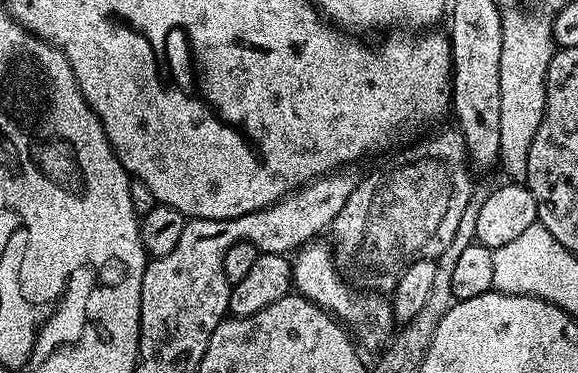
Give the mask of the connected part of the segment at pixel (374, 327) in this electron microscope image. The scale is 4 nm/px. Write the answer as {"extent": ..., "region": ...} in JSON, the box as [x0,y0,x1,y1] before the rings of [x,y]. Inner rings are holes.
{"extent":[294,240,397,351],"region":[[[323,240],[309,242],[294,255],[294,289],[300,296],[317,303],[332,318],[342,323],[364,351],[365,349],[382,351],[397,330],[397,319],[391,310],[390,301],[382,293],[368,292],[352,286],[339,273],[339,267],[333,261],[332,247],[324,242]]]}

